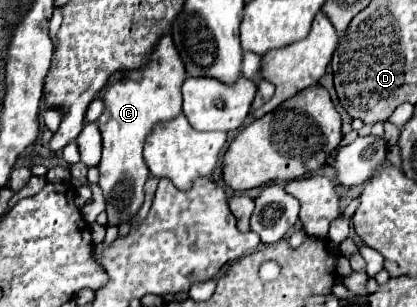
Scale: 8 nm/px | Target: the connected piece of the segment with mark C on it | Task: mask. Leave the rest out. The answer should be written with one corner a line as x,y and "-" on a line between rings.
164,36
160,38
160,44
156,44
156,52
152,54
148,68
142,68
142,72
126,72
120,82
108,86
102,92
106,110
98,118
102,132
98,184
106,198
108,226
118,228
126,218
138,214
140,206
144,204
144,184
150,178
150,170
142,158
142,148
154,126
166,124
182,112
180,86
184,80
184,64
176,52
172,38

